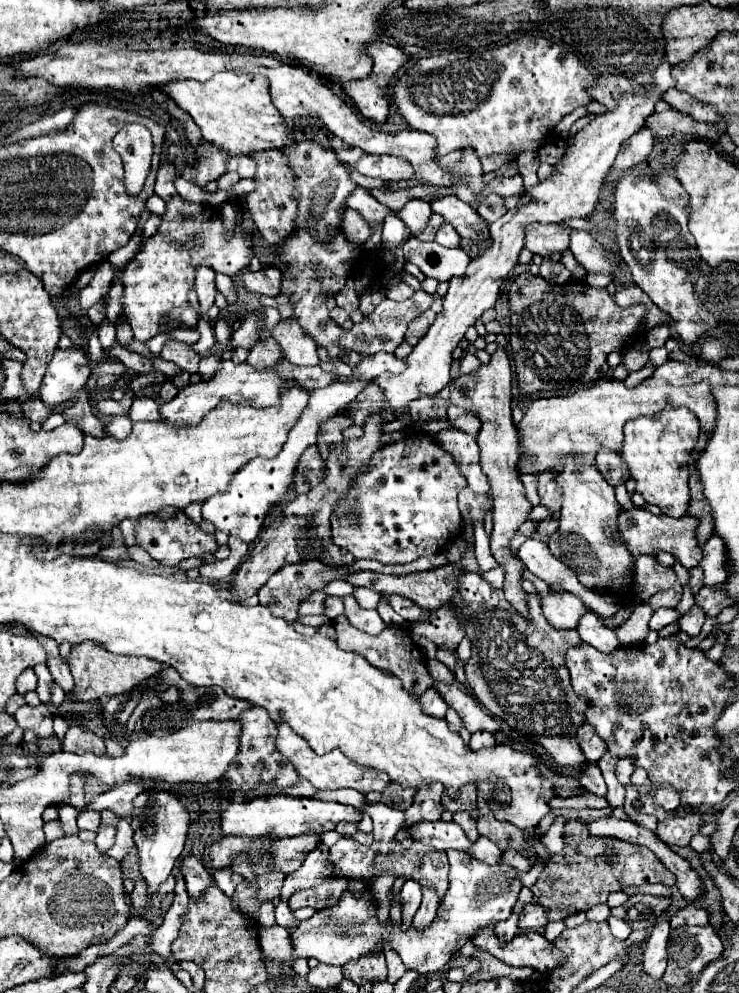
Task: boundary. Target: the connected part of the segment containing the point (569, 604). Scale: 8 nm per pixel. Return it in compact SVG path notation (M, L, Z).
M524 579L522 587L526 593L536 593L544 611L544 617L548 619L548 623L556 629L576 629L580 617L588 611L584 607L584 603L578 597L572 597L570 593L554 593L548 591L546 597L542 597L532 581Z

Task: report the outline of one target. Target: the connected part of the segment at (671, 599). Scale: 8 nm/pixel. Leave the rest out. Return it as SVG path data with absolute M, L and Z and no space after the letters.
M676 583L670 591L660 591L660 593L652 595L646 603L652 605L652 609L656 611L660 607L670 607L672 609L672 607L676 607L680 603L680 599L682 599L682 585Z

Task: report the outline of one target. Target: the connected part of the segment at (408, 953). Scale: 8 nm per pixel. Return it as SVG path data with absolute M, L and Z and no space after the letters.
M448 849L446 855L448 855L448 861L450 861L450 887L448 887L446 895L442 897L440 907L438 907L438 915L436 915L436 919L432 921L430 927L404 931L402 925L398 925L394 921L388 921L388 927L384 929L384 927L380 927L378 917L376 917L376 911L380 907L380 899L374 893L368 893L368 891L364 891L362 895L354 895L354 893L348 891L348 893L342 893L342 897L338 899L338 903L334 907L316 911L310 919L300 921L300 925L290 933L290 937L292 937L292 955L316 957L320 963L326 963L326 965L346 965L348 961L360 959L364 955L374 955L374 953L382 951L384 947L390 947L392 951L396 951L400 955L400 959L406 963L408 969L414 969L414 971L418 971L422 975L442 971L446 967L446 963L480 929L496 925L498 921L504 921L512 913L512 907L514 907L514 903L518 899L518 893L522 889L522 883L520 883L519 879L520 872L513 867L503 864L490 866L486 863L480 863L474 857L470 857L468 853L458 851L458 849Z

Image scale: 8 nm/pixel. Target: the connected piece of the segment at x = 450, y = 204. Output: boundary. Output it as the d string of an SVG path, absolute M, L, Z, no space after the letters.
M444 197L432 203L432 211L446 217L450 225L460 233L460 237L472 239L472 241L488 241L488 225L486 221L476 213L474 207L460 201L458 197Z

